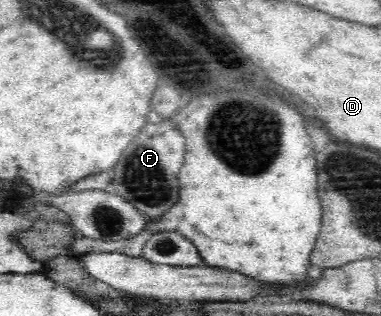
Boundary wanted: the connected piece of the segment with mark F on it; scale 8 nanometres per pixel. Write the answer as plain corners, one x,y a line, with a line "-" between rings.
162,119
158,124
147,122
135,134
134,138
127,144
127,147
119,156
118,162
111,170
111,181
105,191
116,193
134,205
149,220
159,219
178,200
178,176
179,168
183,165
186,156
186,137
182,131
170,120

